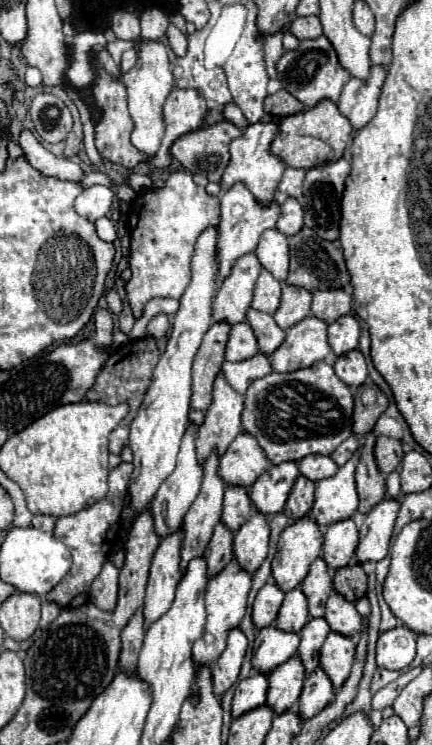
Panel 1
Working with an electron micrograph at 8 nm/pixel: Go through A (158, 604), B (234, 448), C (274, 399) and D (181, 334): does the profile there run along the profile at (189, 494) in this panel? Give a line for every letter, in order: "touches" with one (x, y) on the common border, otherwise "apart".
A: touches (172, 532)
B: apart
C: apart
D: touches (174, 466)

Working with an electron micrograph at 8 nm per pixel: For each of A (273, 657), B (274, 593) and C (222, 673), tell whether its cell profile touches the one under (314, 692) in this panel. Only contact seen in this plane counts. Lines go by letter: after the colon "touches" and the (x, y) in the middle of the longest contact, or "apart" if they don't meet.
A: apart
B: apart
C: apart

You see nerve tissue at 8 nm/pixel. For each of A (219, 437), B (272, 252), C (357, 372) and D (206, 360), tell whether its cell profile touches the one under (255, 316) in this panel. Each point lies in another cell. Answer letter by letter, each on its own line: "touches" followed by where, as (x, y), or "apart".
A: apart
B: apart
C: apart
D: apart

